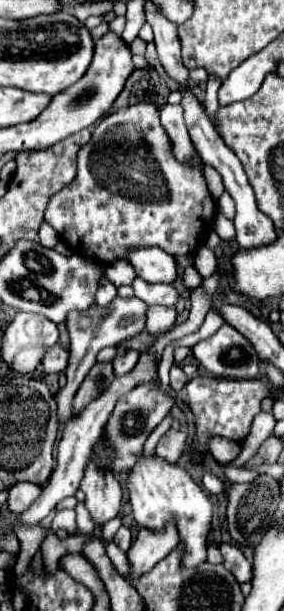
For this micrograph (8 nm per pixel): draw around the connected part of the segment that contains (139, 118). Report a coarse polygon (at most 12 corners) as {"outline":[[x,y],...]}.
{"outline":[[159,109],[107,115],[45,219],[73,253],[193,253],[215,209]]}

